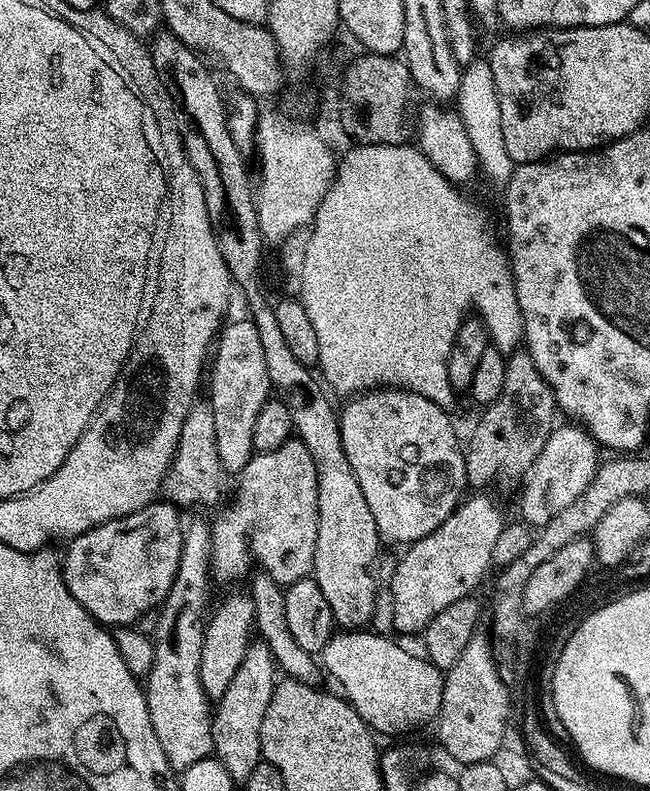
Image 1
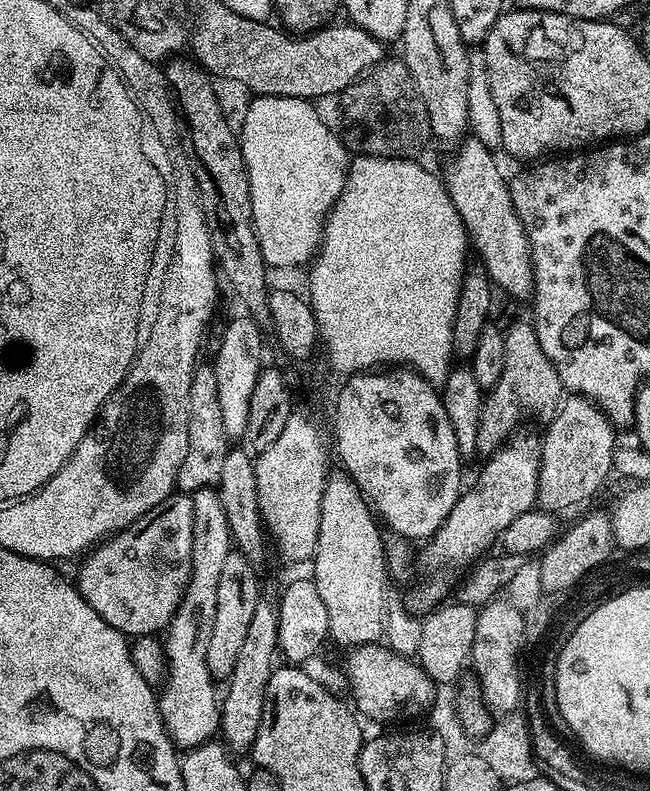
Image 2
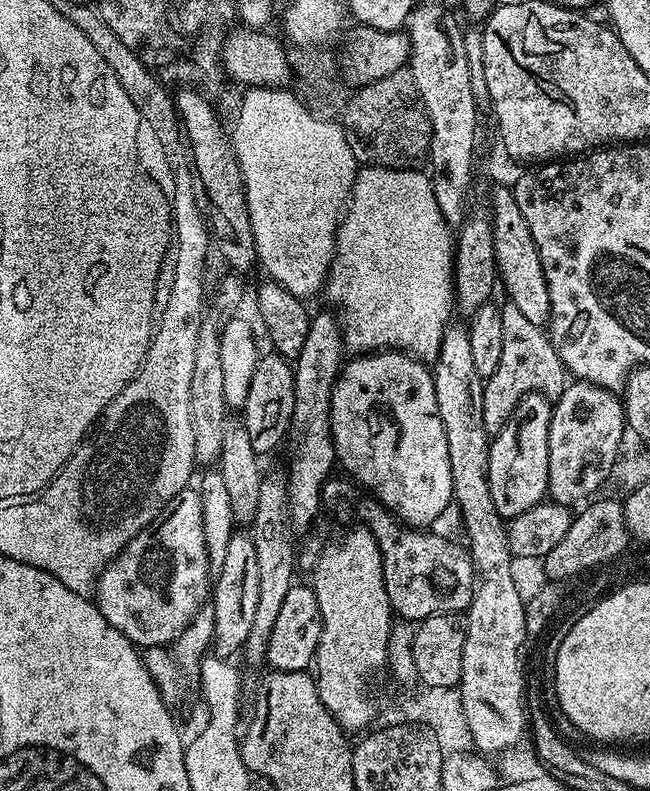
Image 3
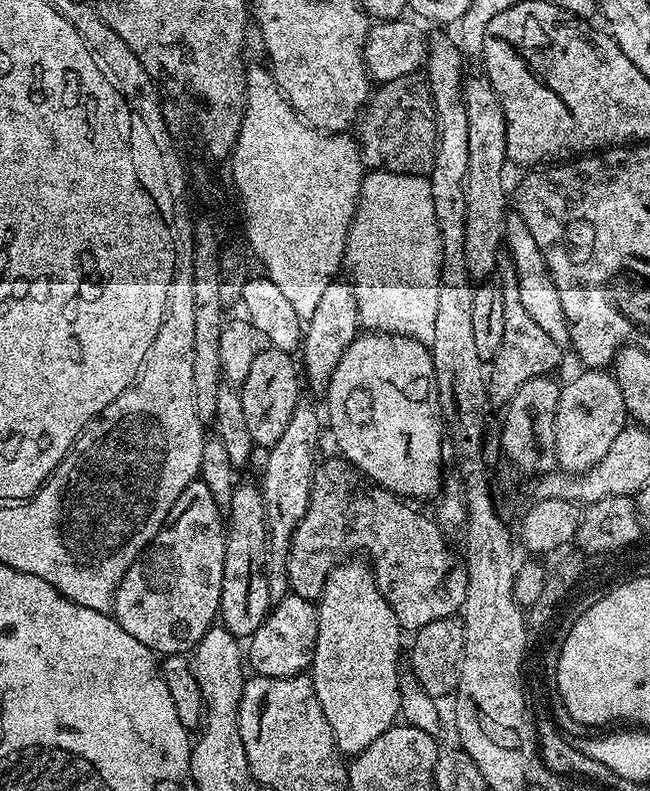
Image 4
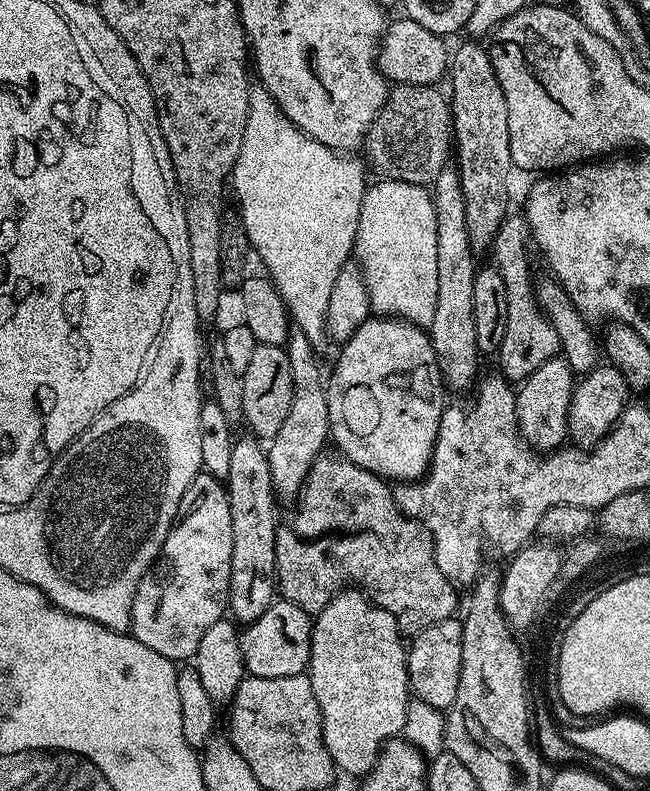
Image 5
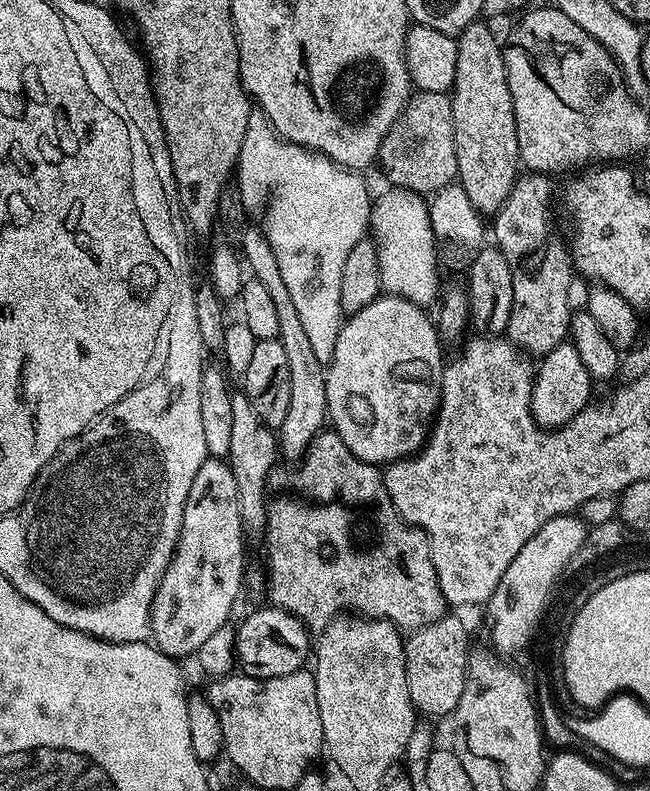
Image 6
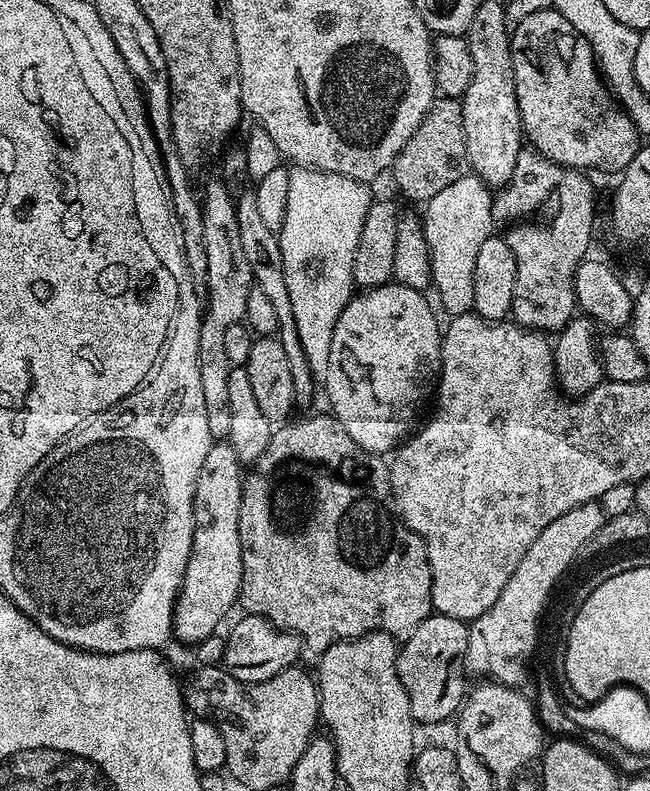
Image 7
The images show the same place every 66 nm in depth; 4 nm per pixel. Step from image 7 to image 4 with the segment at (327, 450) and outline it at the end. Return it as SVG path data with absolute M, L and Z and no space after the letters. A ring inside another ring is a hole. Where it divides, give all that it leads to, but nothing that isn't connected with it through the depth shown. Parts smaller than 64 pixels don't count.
M321 459L316 471L312 473L308 509L302 522L296 527L288 551L288 586L291 595L301 596L313 602L319 601L329 572L337 564L343 564L353 554L359 553L356 551L361 548L365 552L363 555L370 561L372 573L376 575L376 585L378 590L382 590L382 598L390 602L390 610L394 610L405 633L415 634L422 626L438 618L457 615L466 602L468 570L463 563L456 564L452 548L444 537L445 529L431 515L428 517L415 512L412 509L415 507L395 492L362 478L357 468L347 460L335 459Z

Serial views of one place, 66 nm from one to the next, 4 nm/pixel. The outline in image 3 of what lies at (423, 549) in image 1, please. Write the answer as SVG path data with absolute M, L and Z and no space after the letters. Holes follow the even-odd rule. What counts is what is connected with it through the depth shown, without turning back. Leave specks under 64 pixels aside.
M531 392L522 398L514 414L489 443L487 474L490 498L494 498L494 506L502 517L522 514L549 495L548 440L552 409L551 401L538 392Z

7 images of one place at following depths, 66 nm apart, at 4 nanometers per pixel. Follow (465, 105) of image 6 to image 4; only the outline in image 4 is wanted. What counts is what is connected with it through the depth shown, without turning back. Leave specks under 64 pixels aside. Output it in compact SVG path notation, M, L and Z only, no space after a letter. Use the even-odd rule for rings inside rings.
M469 75L464 81L464 101L466 102L466 126L470 129L470 166L466 174L466 270L470 270L473 282L484 282L492 271L497 271L496 263L505 247L504 227L510 215L510 192L504 189L504 164L509 163L506 154L506 114L494 86L490 86L487 76Z

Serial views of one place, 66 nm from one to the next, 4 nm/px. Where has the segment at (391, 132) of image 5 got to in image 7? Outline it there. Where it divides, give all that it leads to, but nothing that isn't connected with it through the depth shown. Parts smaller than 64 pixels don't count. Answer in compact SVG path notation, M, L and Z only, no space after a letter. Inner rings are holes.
M456 98L437 99L426 118L422 118L418 130L414 130L410 142L406 142L398 154L390 169L390 177L406 199L427 202L446 186L463 178L468 171L460 101Z

